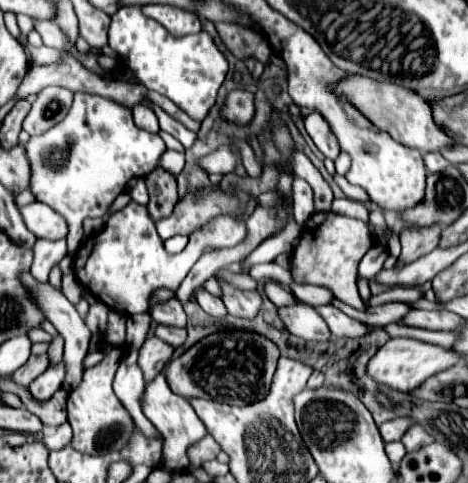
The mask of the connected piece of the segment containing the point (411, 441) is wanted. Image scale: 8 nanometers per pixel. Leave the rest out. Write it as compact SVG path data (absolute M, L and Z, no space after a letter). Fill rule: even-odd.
M410 426L410 428L406 430L406 434L402 436L402 444L406 446L406 452L412 452L412 450L422 448L422 446L428 446L428 444L432 444L432 442L434 442L432 436L426 434L420 426Z

